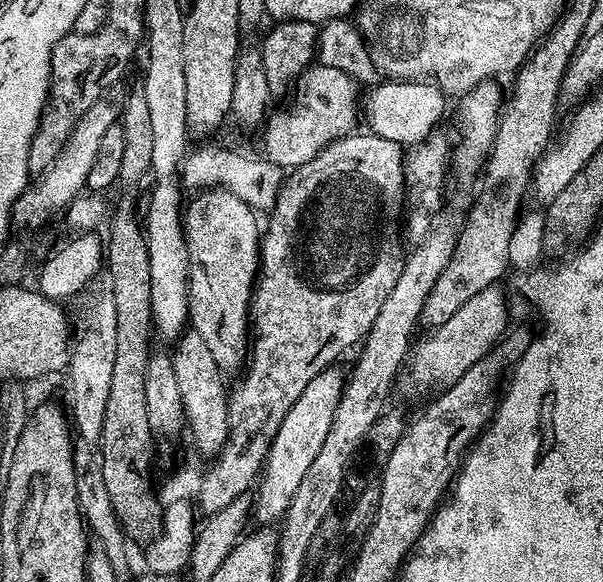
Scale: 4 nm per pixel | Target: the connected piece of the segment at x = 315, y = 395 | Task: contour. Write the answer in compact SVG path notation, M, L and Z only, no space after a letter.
M341 364L328 366L308 387L304 387L304 395L292 403L288 415L284 415L284 423L280 423L280 431L276 431L273 443L266 456L265 466L256 485L258 501L253 502L252 513L255 518L262 521L281 522L286 512L290 510L296 491L300 483L308 475L308 469L316 460L320 447L324 447L324 439L332 428L332 415L336 415L336 407L342 398L344 388L344 373L342 377Z

